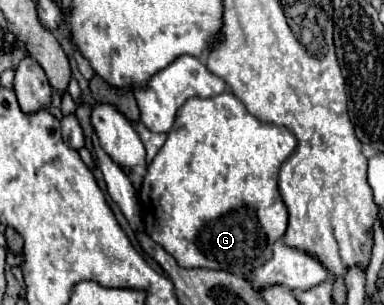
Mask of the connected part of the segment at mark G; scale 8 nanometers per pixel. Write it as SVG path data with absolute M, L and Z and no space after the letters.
M223 92L223 94L217 94L213 98L189 98L177 110L177 118L175 118L171 132L167 134L167 142L163 144L159 154L153 158L153 162L147 166L147 174L145 174L141 190L139 190L139 200L143 206L143 220L145 220L145 232L155 242L159 242L183 268L213 268L213 270L229 270L233 274L247 276L249 272L263 266L271 258L273 244L285 236L289 214L287 214L287 208L285 208L281 192L279 192L279 168L293 154L295 146L297 146L295 136L287 128L261 124L253 114L249 114L249 110L243 106L243 102L239 102L239 98L235 98L235 94L231 94L231 92Z

